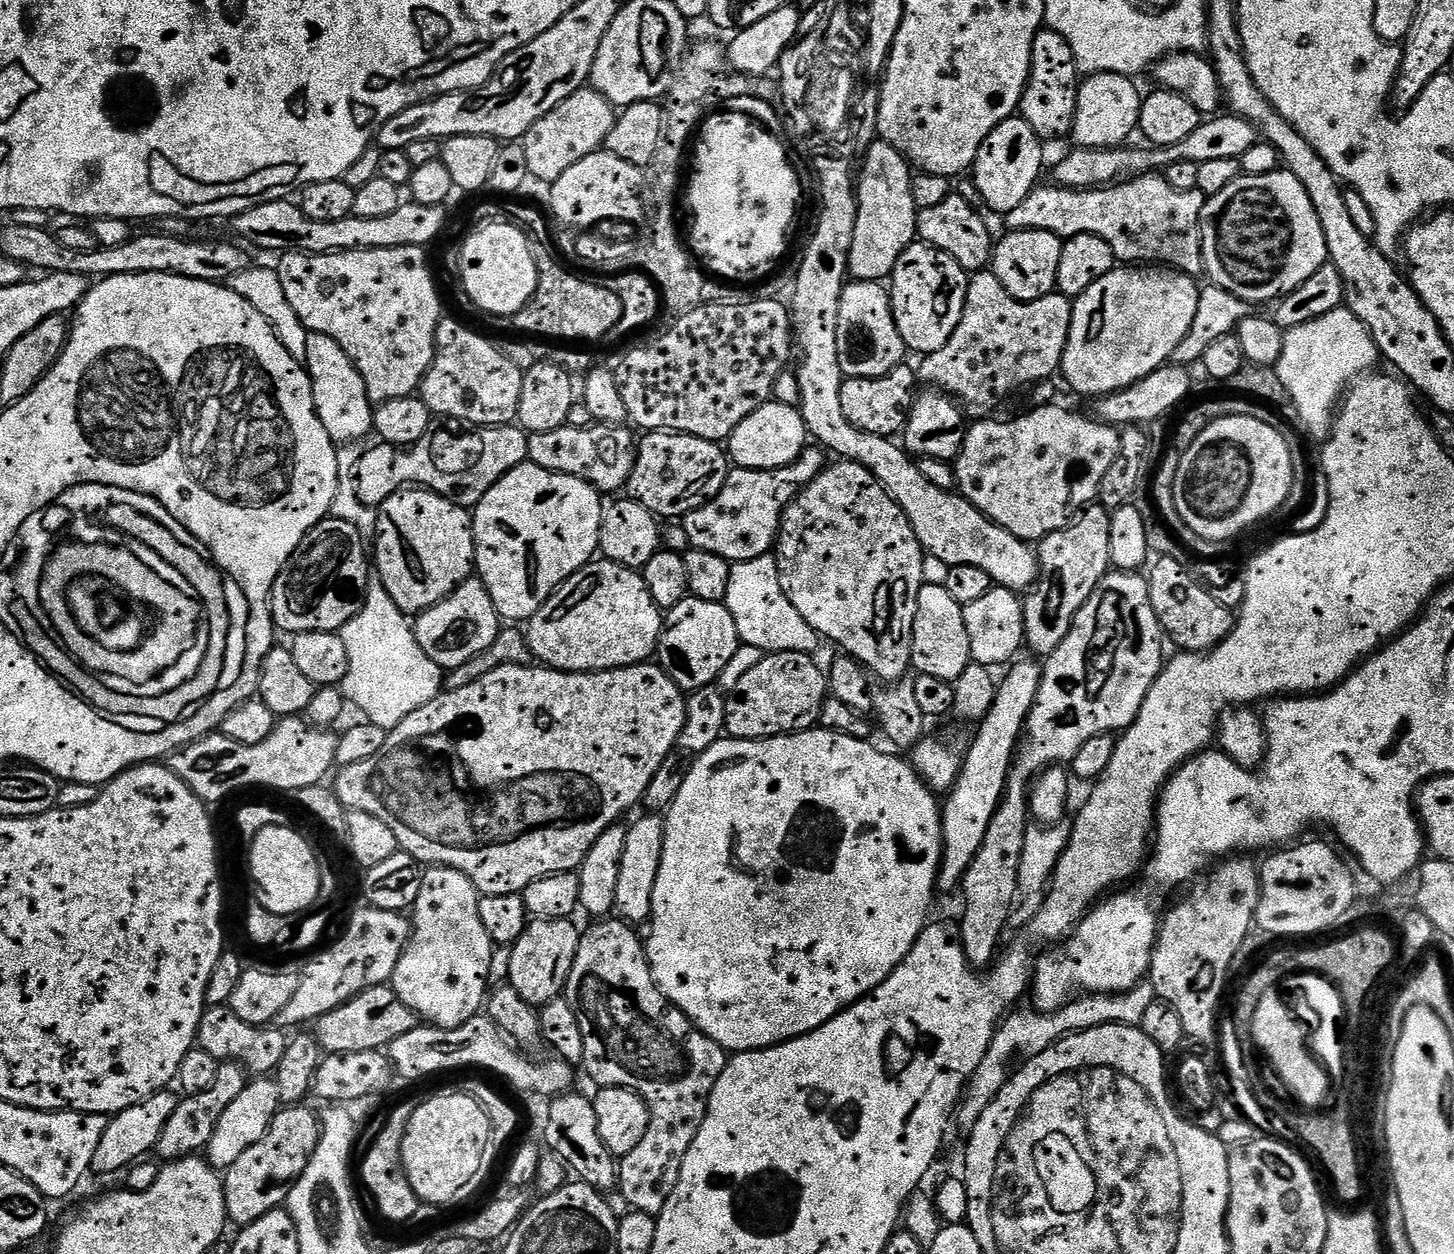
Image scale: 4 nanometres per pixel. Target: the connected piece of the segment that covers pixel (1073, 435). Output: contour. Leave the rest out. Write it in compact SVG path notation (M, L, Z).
M1053 402L1033 407L1033 412L1005 424L999 424L996 418L981 419L976 425L973 423L960 455L954 461L956 483L964 499L982 515L1025 542L1039 542L1068 527L1074 519L1073 514L1089 507L1099 497L1102 478L1106 478L1106 470L1110 470L1120 449L1120 432L1113 425L1091 415L1079 416L1058 405Z

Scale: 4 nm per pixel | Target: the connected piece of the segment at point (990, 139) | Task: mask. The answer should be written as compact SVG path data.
M1013 118L1004 120L994 129L986 138L986 142L982 142L982 146L976 155L976 162L972 165L970 172L976 181L978 190L982 194L985 205L1000 214L1007 214L1010 210L1014 210L1014 206L1018 206L1018 202L1022 202L1022 198L1026 198L1026 194L1030 194L1032 189L1037 187L1040 176L1040 167L1044 164L1044 148L1039 136L1034 134L1032 127L1027 124L1023 118Z

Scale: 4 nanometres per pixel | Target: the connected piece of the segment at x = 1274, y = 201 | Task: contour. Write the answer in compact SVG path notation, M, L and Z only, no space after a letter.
M1287 170L1261 176L1241 174L1226 190L1207 197L1200 233L1207 279L1252 306L1290 294L1318 266L1329 263L1322 222L1318 222L1310 194Z

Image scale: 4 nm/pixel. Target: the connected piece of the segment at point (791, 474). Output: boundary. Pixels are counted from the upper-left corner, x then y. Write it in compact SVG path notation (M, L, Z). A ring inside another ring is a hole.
M805 447L793 464L785 468L754 470L733 467L716 498L696 512L683 517L689 545L710 554L718 554L730 562L757 559L769 555L780 535L784 509L814 482L826 467L825 453L819 447Z

